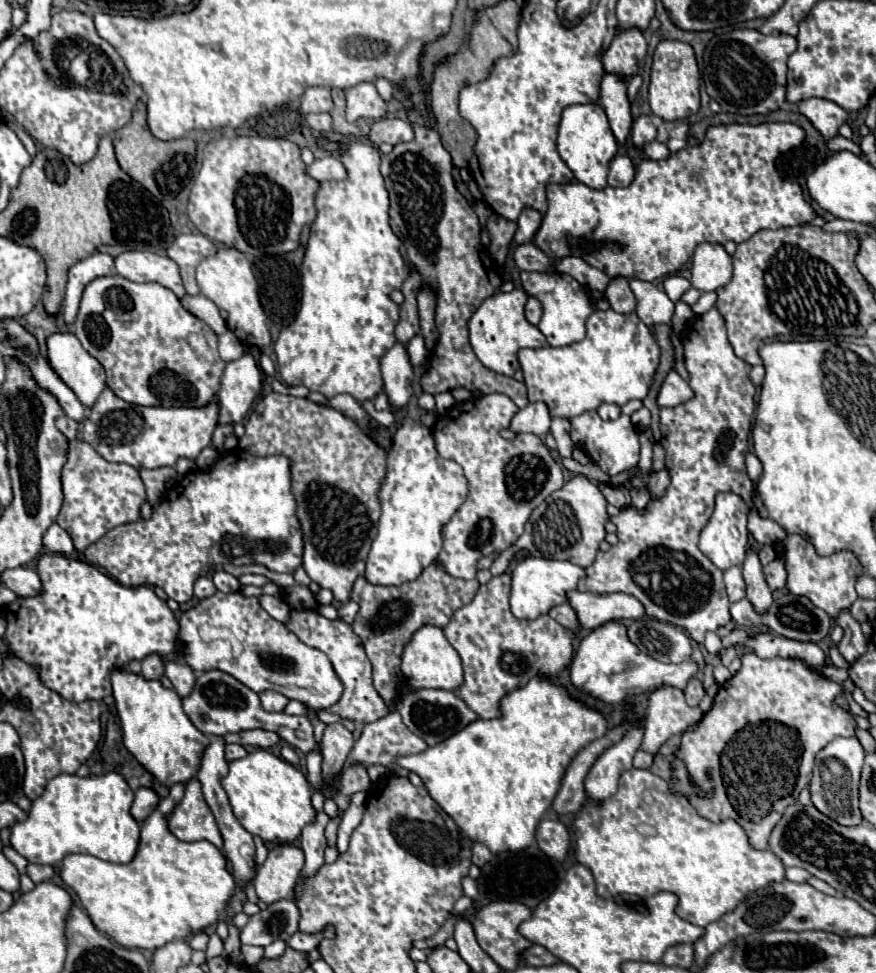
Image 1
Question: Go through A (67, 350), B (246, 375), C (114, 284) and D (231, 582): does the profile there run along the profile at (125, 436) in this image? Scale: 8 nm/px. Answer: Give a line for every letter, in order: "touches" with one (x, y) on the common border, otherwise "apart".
A: touches (97, 398)
B: touches (219, 411)
C: touches (155, 405)
D: apart

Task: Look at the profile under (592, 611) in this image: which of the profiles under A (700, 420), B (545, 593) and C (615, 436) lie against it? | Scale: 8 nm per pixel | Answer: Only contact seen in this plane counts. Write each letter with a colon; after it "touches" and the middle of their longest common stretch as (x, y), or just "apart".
A: touches (615, 592)
B: touches (567, 592)
C: apart

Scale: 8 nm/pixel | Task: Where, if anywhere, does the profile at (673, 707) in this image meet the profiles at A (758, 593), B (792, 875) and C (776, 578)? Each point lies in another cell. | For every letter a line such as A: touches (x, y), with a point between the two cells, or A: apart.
A: apart
B: apart
C: apart

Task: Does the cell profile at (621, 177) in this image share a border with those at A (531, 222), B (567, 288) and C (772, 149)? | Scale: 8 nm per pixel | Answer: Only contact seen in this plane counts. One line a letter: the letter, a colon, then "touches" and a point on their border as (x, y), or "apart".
A: apart
B: apart
C: touches (626, 185)

